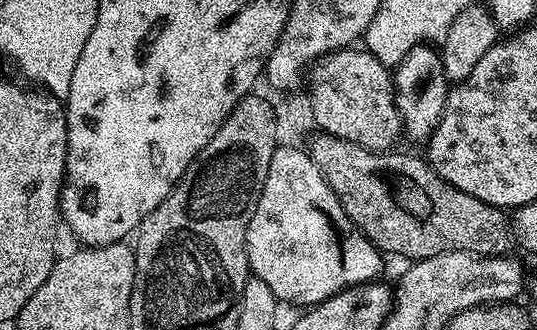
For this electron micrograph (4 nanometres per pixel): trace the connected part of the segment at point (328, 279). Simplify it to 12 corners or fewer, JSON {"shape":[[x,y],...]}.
{"shape":[[277,147],[248,222],[251,273],[323,304],[384,259],[309,151]]}

